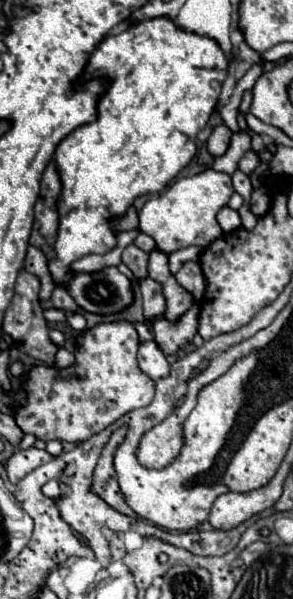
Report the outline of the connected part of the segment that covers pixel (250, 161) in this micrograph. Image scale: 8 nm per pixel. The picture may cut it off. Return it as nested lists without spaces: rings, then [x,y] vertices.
[[[255,150],[245,152],[245,158],[243,158],[243,170],[245,170],[245,174],[251,174],[259,164],[261,164],[261,158],[259,158],[259,154]]]

